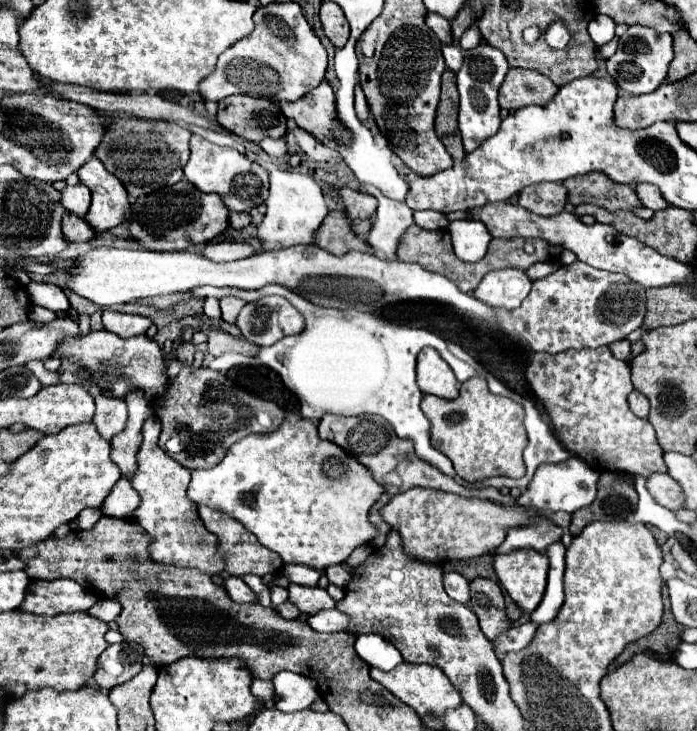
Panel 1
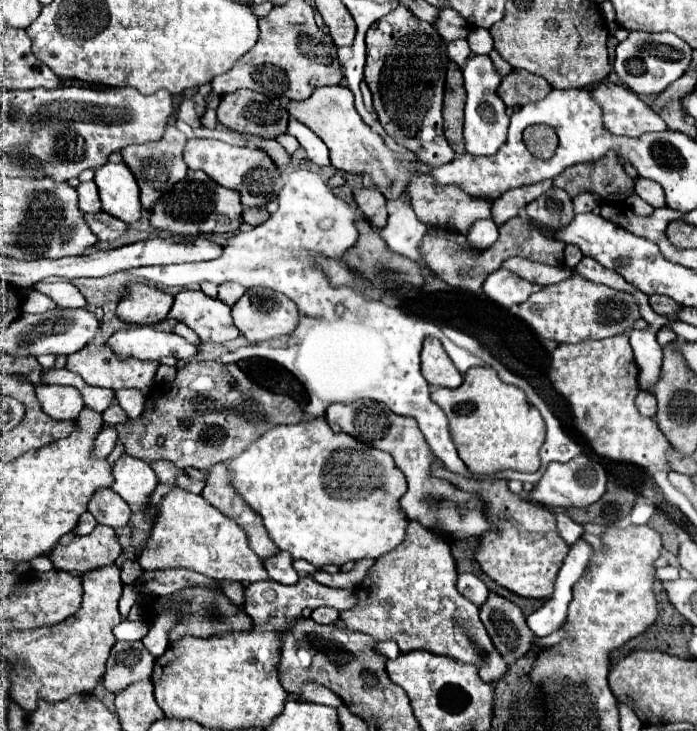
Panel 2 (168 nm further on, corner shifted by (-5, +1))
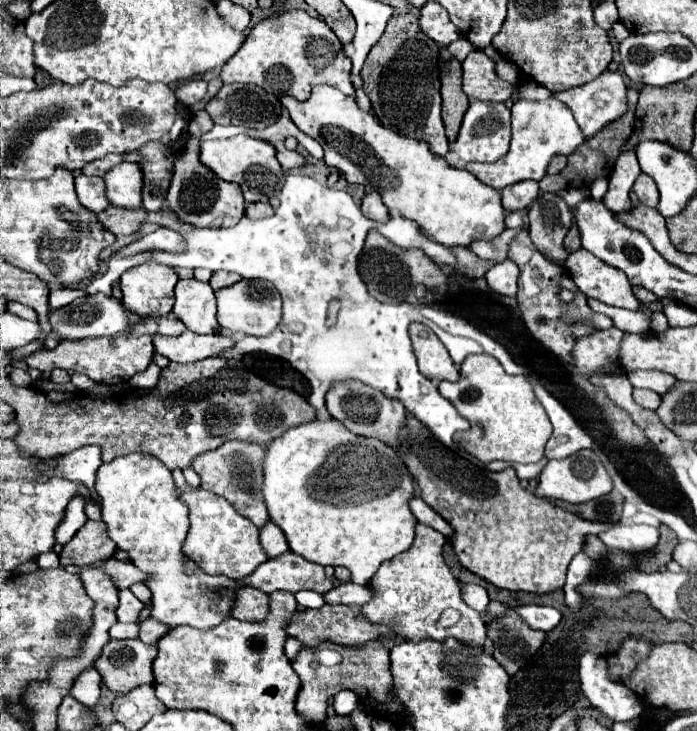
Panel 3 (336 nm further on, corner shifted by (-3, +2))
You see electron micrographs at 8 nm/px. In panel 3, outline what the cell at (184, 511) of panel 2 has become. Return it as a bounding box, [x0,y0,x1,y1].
[180,488,268,580]

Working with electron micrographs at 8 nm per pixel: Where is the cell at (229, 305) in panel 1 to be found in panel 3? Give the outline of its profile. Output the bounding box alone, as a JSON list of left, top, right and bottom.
[210,272,242,290]

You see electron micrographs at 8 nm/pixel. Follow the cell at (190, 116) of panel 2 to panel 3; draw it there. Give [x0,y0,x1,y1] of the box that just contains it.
[166,136,244,228]

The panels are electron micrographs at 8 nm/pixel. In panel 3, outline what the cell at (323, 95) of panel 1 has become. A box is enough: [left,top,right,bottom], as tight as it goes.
[280,84,504,246]

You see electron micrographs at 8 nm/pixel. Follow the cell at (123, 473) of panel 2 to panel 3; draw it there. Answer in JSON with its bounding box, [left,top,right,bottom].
[96,452,240,630]

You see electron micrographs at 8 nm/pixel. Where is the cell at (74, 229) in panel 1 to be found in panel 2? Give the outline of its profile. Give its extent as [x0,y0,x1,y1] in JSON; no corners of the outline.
[86,211,128,241]

